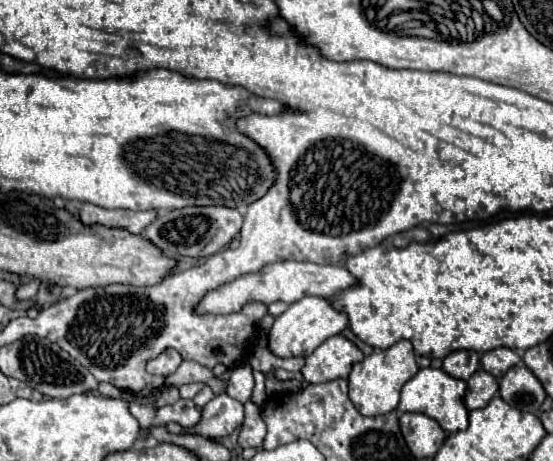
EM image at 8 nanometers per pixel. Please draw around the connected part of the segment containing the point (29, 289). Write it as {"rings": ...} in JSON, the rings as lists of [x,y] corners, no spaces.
{"rings":[[[32,279],[32,281],[28,281],[26,285],[20,285],[20,287],[18,287],[18,299],[20,299],[20,301],[32,299],[32,297],[38,293],[38,287],[40,287],[40,281],[38,281],[38,279]]]}

